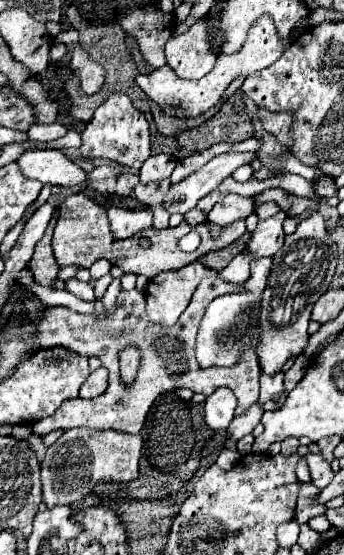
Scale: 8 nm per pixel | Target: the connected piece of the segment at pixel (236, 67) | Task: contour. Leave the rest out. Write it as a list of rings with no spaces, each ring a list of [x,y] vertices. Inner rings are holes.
[[[261,16],[261,20],[257,20],[257,24],[253,24],[253,28],[249,30],[245,46],[235,54],[219,54],[213,72],[205,74],[203,78],[183,80],[169,66],[163,66],[159,70],[153,70],[147,76],[139,74],[135,82],[141,86],[141,90],[153,102],[157,102],[161,106],[161,110],[165,114],[177,116],[177,118],[189,118],[189,116],[199,116],[199,114],[207,112],[209,108],[213,108],[235,78],[239,78],[239,76],[247,78],[259,70],[263,70],[265,66],[271,66],[281,54],[283,54],[283,48],[281,48],[277,30],[273,28],[273,20],[269,20],[269,16]]]

